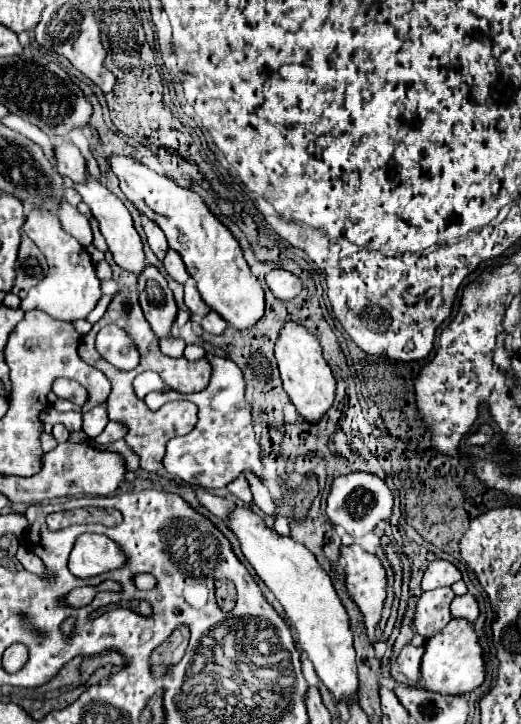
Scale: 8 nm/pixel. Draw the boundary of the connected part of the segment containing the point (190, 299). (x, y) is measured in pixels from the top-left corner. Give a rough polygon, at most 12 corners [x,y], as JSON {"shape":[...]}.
{"shape":[[194,282],[184,286],[184,302],[192,314],[206,316],[210,308]]}

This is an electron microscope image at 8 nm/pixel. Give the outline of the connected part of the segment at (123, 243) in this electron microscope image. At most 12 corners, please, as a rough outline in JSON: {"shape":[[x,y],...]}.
{"shape":[[88,178],[76,186],[90,206],[116,264],[142,264],[146,254],[128,208]]}

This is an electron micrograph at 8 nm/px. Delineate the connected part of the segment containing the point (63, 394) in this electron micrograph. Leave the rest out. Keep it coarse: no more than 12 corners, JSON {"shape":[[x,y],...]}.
{"shape":[[56,378],[52,392],[78,406],[86,402],[86,388],[76,380]]}

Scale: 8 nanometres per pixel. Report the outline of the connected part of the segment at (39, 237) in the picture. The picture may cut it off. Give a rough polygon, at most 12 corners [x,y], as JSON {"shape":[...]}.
{"shape":[[52,212],[24,232],[50,272],[22,300],[52,318],[86,318],[102,296],[86,248]]}

